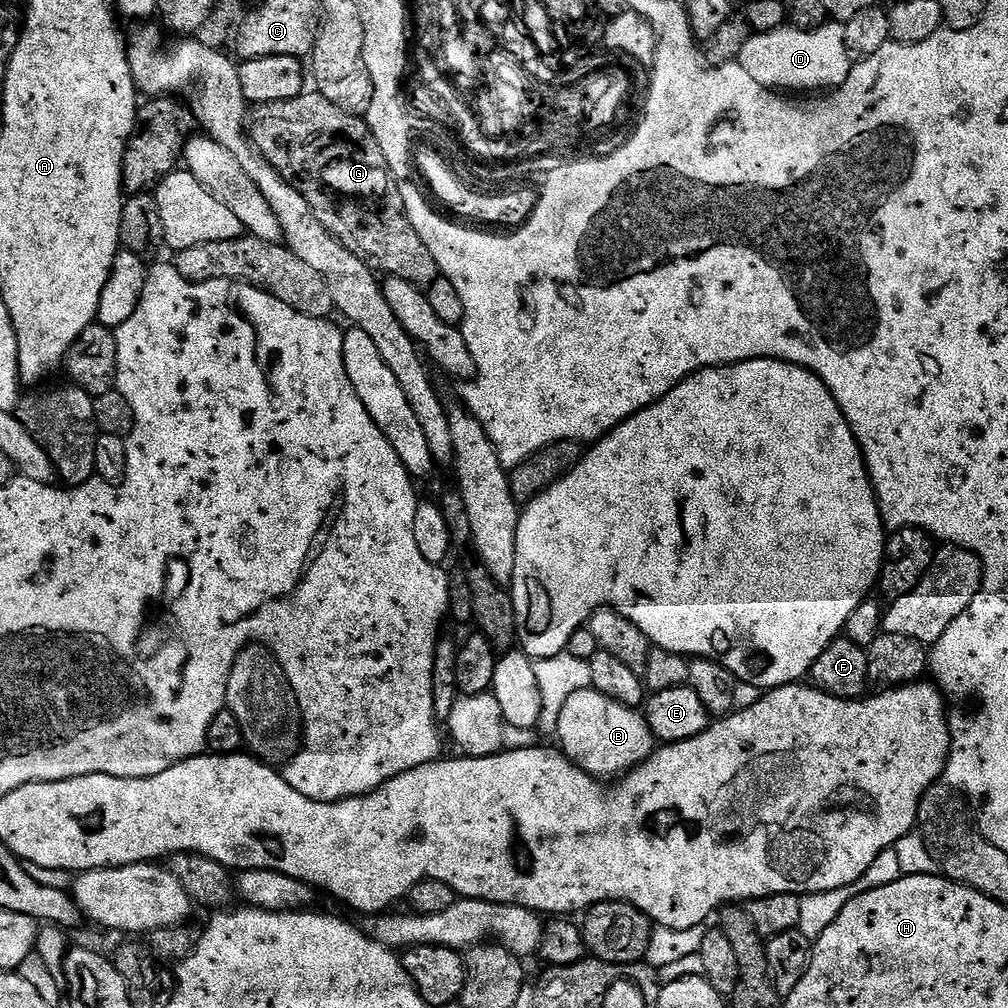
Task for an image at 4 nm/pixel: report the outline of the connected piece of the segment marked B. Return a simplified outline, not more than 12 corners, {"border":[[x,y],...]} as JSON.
{"border":[[592,687],[562,706],[559,751],[593,778],[654,751],[643,711]]}

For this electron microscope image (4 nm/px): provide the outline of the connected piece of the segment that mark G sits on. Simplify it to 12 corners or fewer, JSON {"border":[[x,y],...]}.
{"border":[[320,92],[246,135],[377,274],[438,279],[360,116]]}

